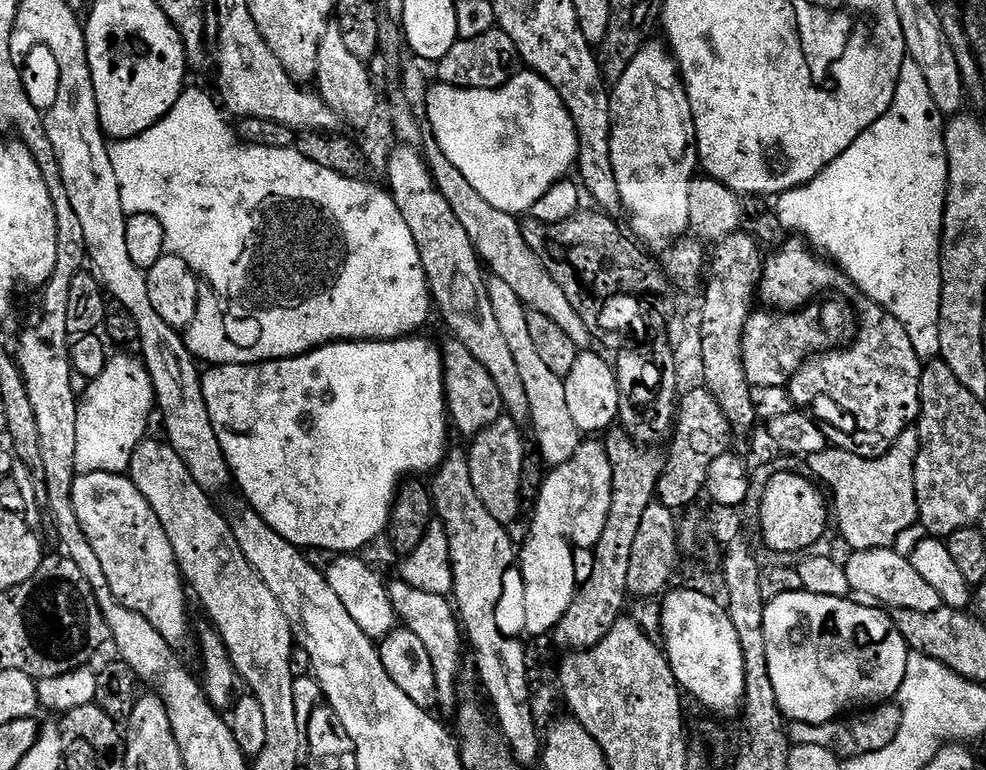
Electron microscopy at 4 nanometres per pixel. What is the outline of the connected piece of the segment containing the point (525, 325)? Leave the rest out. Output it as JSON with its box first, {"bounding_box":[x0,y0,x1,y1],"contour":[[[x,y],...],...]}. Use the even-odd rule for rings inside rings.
{"bounding_box":[486,275,582,466],"contour":[[[489,275],[486,283],[494,284],[494,288],[488,288],[490,306],[498,321],[498,330],[502,330],[502,338],[506,340],[506,346],[510,346],[510,354],[514,354],[522,386],[526,386],[526,399],[530,402],[530,429],[536,435],[536,444],[548,466],[566,464],[574,458],[582,443],[581,430],[574,422],[570,406],[566,402],[566,383],[538,355],[534,338],[530,334],[529,309],[524,307],[518,294],[514,294],[514,290],[510,290],[510,286],[506,286],[506,282],[502,282],[502,278],[497,276]]]}

